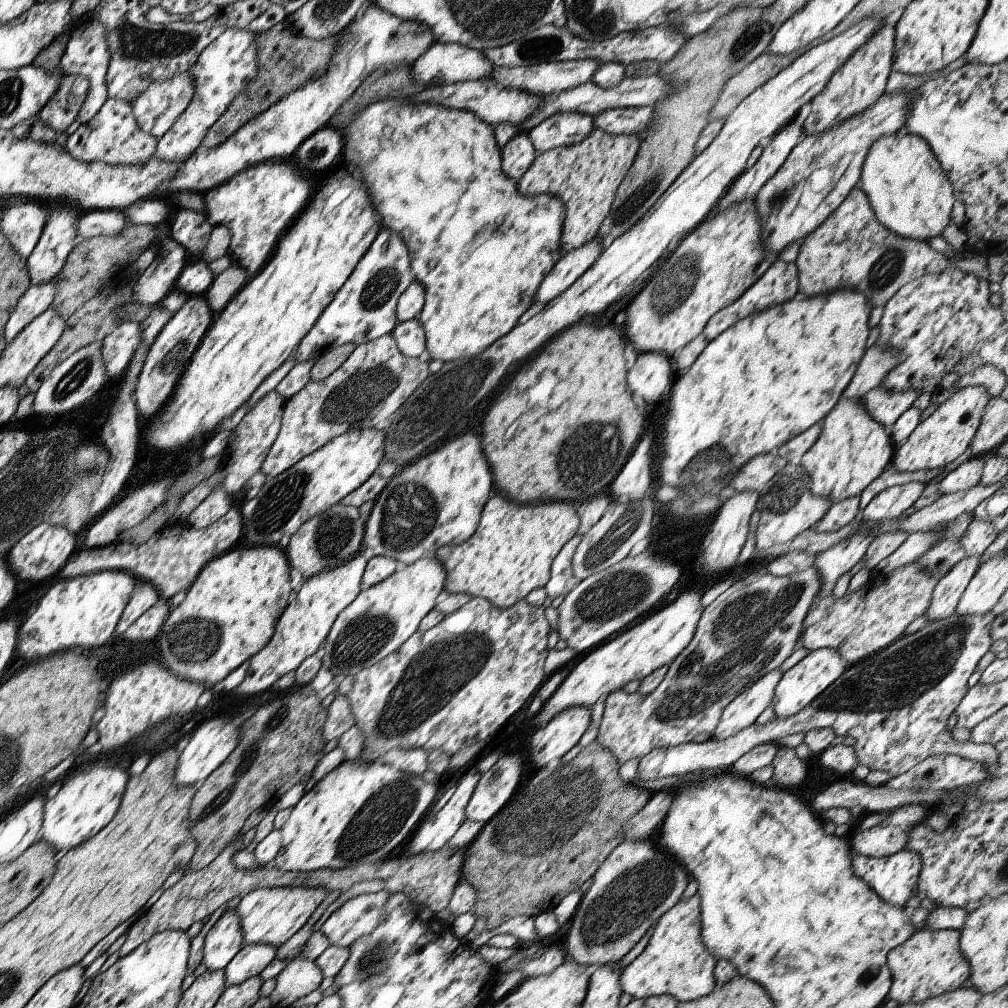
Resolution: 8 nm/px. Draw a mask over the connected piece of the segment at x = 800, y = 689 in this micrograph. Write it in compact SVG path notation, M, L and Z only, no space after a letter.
M824 647L810 652L782 675L775 688L772 706L776 717L788 718L807 707L817 696L820 696L848 668L848 663L836 650Z

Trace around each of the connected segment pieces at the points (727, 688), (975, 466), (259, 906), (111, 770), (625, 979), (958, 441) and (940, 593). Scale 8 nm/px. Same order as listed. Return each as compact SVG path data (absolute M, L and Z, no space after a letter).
M815 565L781 577L765 570L756 571L733 583L703 610L694 638L669 664L662 682L650 694L644 696L639 690L628 693L623 689L608 694L605 708L600 712L602 721L594 742L604 750L608 749L621 766L632 758L645 757L654 749L690 743L700 732L712 734L723 710L734 698L794 654L803 631L803 620L821 591L821 586L820 573Z
M972 456L940 481L940 490L944 495L965 491L981 482L986 456Z
M266 887L249 892L235 908L241 920L244 944L266 943L277 947L284 944L308 922L327 894L324 887Z
M98 758L90 770L82 768L64 782L54 798L46 800L39 840L48 841L57 851L70 850L98 834L114 818L130 775L116 765L108 766L105 761Z
M696 893L688 900L680 899L660 917L654 930L643 952L624 968L621 976L623 992L631 994L634 999L670 995L678 1002L691 1001L710 994L717 986L714 976L717 958L707 949L701 937L699 894Z
M981 385L958 389L946 402L925 414L904 444L896 447L890 466L895 466L900 472L912 472L925 468L946 468L952 464L971 446L990 399L990 394Z
M981 555L963 558L942 576L933 590L930 606L924 615L936 622L954 614L962 593L980 566L980 557Z

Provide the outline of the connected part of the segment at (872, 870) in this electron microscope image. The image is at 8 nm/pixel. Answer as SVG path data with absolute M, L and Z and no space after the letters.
M902 849L889 857L868 858L868 872L861 879L883 901L906 908L906 901L917 890L920 871L919 854L910 849Z

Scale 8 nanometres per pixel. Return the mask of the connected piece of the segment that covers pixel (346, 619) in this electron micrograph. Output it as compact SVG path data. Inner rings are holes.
M422 557L409 565L402 565L386 580L367 589L361 589L360 594L344 609L331 626L322 648L322 662L336 675L348 676L370 668L380 662L390 653L398 650L411 634L419 630L422 619L435 608L438 594L445 588L446 571L437 557Z

